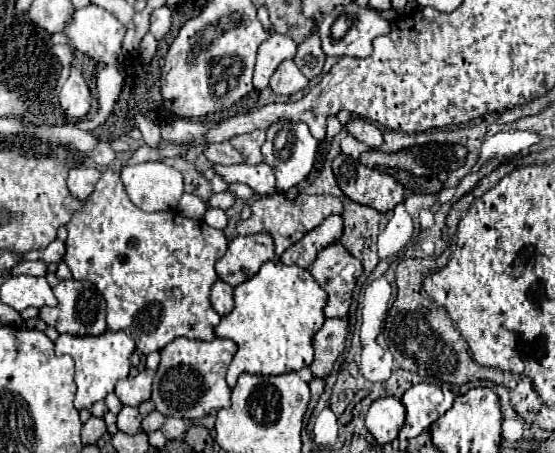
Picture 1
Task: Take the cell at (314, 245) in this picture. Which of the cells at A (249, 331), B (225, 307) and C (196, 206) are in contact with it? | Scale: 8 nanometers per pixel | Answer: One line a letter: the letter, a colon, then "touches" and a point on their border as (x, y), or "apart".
A: touches (292, 264)
B: apart
C: apart

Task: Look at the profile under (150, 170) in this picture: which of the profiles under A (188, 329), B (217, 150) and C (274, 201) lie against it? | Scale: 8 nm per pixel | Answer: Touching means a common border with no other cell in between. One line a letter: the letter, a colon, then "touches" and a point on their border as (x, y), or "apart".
A: touches (138, 206)
B: apart
C: apart

